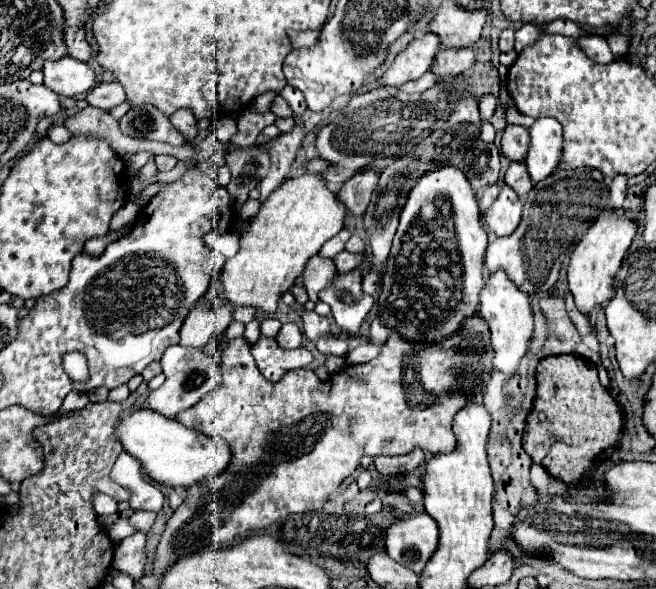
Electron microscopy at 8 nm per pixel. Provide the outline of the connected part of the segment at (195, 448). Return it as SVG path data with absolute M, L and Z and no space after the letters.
M140 409L124 417L116 435L122 447L142 463L154 481L174 489L188 489L204 483L210 475L216 477L226 471L228 463L232 463L232 451L222 439L202 435L200 431L188 429L176 419L168 419L152 409Z

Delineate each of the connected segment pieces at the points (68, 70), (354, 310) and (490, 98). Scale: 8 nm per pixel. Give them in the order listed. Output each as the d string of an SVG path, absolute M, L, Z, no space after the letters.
M72 57L44 63L42 73L44 85L64 97L78 97L98 83L98 75L88 63L76 61Z
M358 269L350 273L336 275L332 287L320 293L320 301L332 307L332 315L336 325L352 337L360 335L360 327L374 305L374 297L362 293L362 277Z
M484 95L484 97L480 99L478 107L480 107L480 117L482 117L484 121L488 121L488 119L494 115L494 109L496 109L496 97L494 97L494 95Z

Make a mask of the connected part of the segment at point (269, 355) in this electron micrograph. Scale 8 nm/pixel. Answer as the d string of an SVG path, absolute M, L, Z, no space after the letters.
M260 337L252 345L252 355L256 359L260 373L268 381L278 381L280 375L284 375L286 371L306 367L312 361L312 355L304 347L288 351L282 349L274 337Z

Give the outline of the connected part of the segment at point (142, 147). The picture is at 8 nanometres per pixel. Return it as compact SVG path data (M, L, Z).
M86 107L82 109L80 113L64 119L64 125L70 129L72 135L78 135L78 133L90 133L94 137L104 137L108 139L110 147L116 151L118 157L122 157L124 153L138 153L138 151L152 151L154 155L160 155L160 153L168 153L180 161L184 159L192 159L192 147L190 143L188 145L182 145L182 147L172 147L172 145L166 145L166 143L156 143L156 141L140 141L140 139L128 139L126 135L122 135L120 127L118 127L118 121L106 113L106 111L100 111L100 109L94 109L94 107Z

